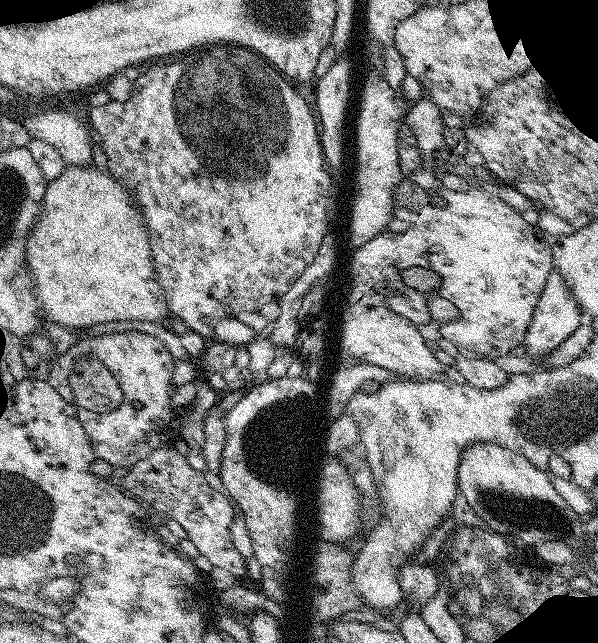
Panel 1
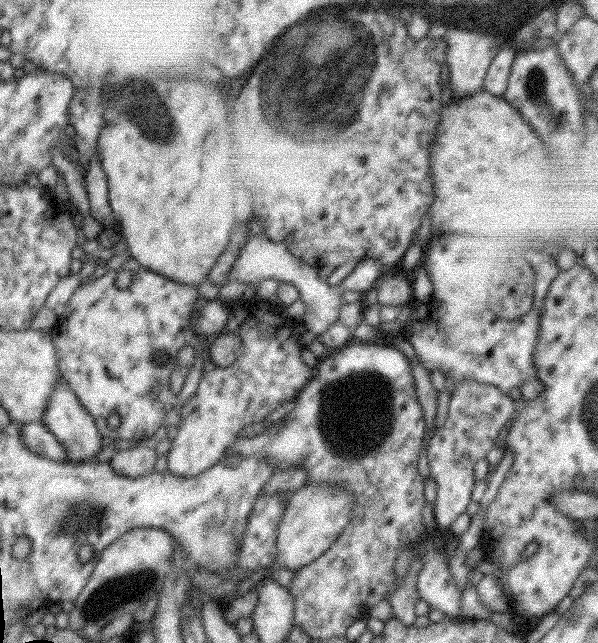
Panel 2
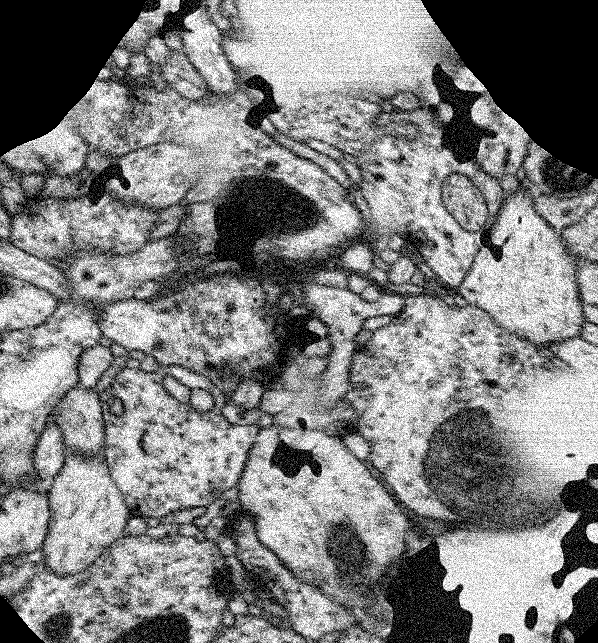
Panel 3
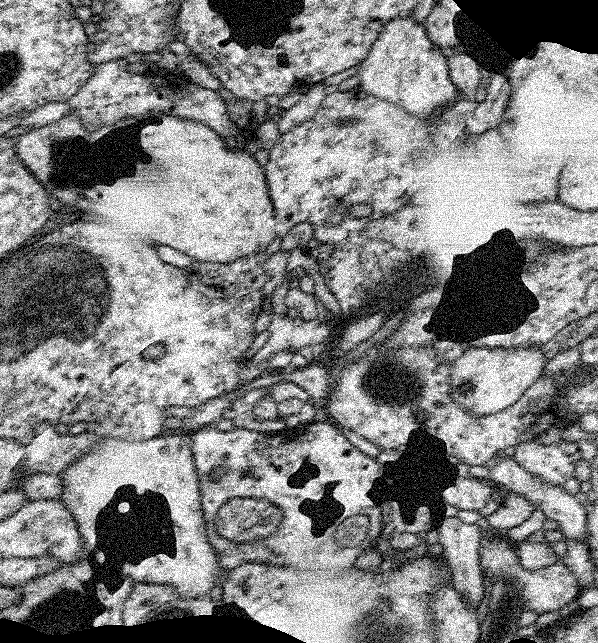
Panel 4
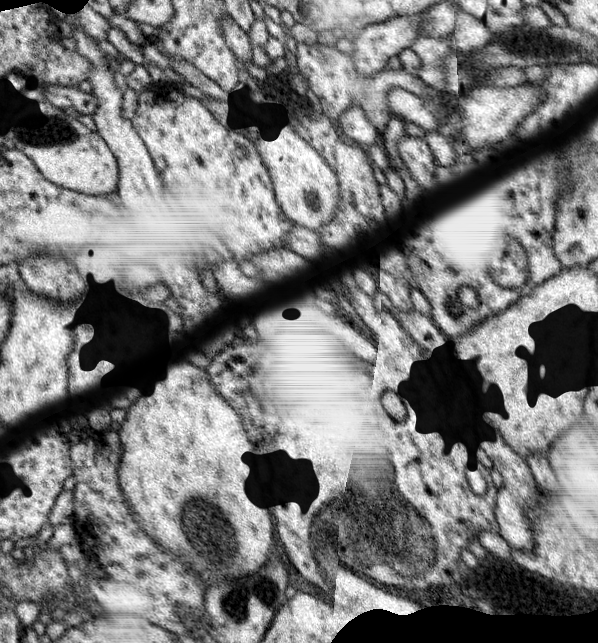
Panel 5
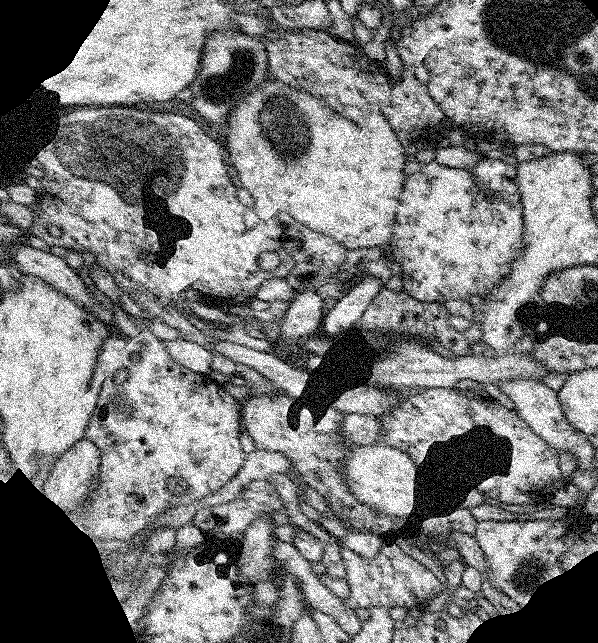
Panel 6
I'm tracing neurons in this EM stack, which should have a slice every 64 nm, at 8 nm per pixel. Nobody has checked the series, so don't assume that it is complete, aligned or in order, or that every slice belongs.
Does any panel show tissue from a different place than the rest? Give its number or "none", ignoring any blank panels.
none

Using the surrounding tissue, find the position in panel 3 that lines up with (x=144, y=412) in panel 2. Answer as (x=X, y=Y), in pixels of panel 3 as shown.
(x=138, y=389)

